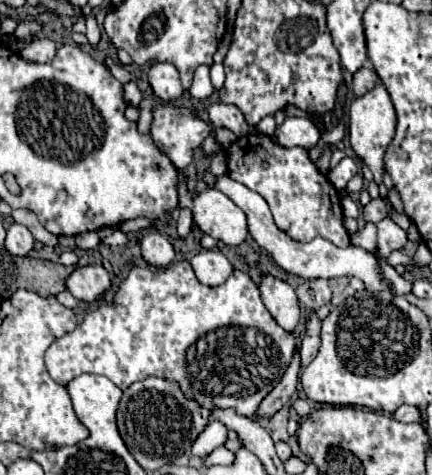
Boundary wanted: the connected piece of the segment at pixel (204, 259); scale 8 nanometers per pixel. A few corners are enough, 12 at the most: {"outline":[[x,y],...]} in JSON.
{"outline":[[202,249],[192,267],[202,285],[218,287],[232,265],[218,249]]}

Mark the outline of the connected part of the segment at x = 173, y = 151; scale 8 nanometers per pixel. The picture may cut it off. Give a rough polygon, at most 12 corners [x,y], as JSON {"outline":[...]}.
{"outline":[[154,107],[150,135],[184,169],[214,127],[196,109]]}

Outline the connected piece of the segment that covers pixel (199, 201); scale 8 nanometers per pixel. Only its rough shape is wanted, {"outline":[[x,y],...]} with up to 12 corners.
{"outline":[[216,187],[180,189],[202,233],[226,245],[248,237],[244,211]]}

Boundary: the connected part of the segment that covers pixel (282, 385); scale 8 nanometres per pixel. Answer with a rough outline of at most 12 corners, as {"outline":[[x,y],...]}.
{"outline":[[300,349],[294,351],[282,381],[260,403],[258,415],[274,415],[298,385]]}

